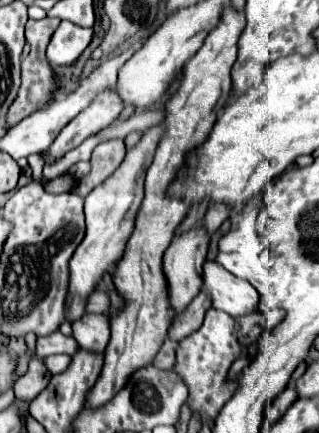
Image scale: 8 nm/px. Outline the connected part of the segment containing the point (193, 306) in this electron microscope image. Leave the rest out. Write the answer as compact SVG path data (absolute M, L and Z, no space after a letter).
M202 290L188 306L188 310L176 320L176 324L172 326L172 332L170 332L170 338L172 340L182 340L186 338L188 334L192 334L196 328L200 328L202 320L204 320L204 314L206 310L212 308L212 300L208 298L208 292Z

